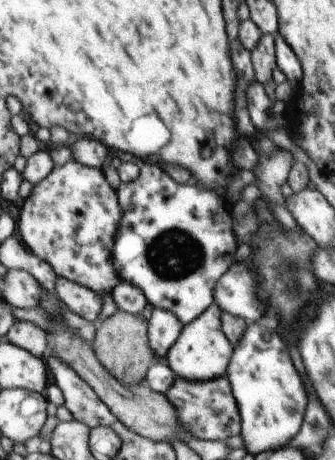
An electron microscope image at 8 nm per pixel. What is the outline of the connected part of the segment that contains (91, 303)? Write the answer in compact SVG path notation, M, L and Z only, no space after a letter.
M59 277L56 280L56 291L59 301L64 302L72 312L95 324L102 312L102 296L81 284Z

